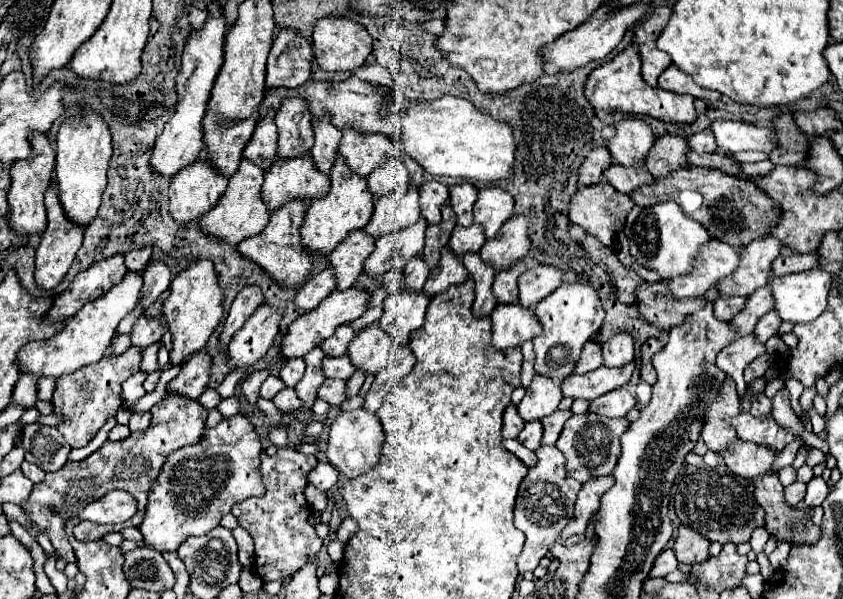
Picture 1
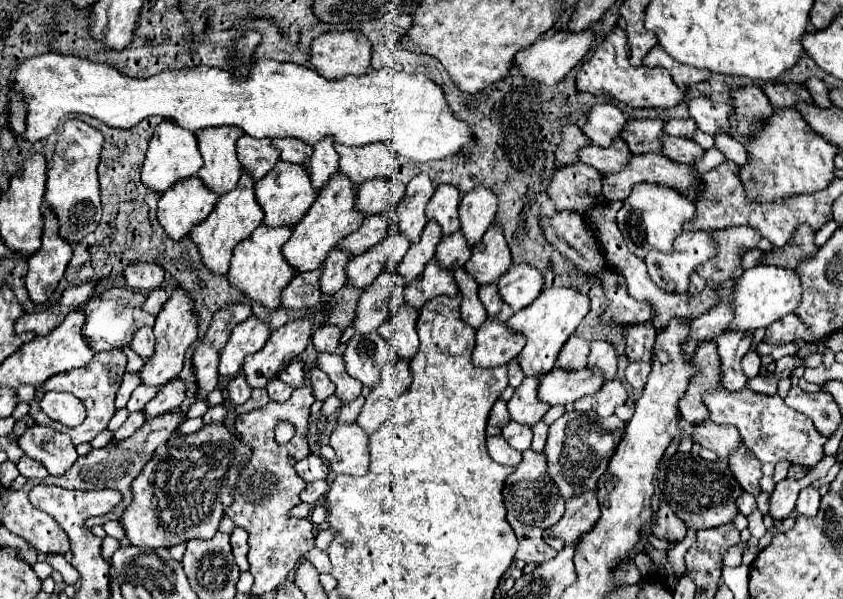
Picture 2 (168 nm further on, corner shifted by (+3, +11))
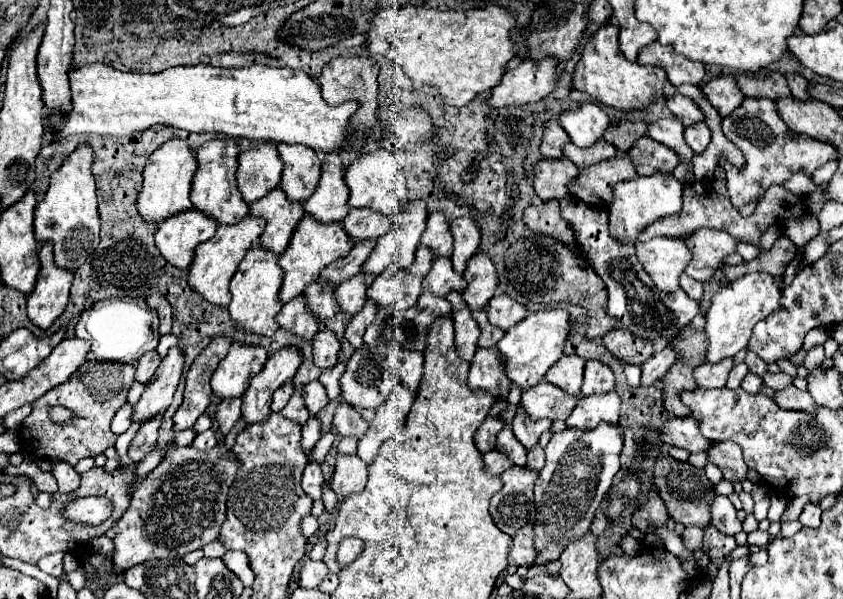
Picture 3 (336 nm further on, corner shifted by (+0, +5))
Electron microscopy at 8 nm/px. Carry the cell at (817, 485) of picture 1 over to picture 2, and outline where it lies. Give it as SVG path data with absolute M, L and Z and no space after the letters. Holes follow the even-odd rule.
M808 485L806 489L800 491L796 511L804 517L814 517L818 513L818 509L820 509L820 493L812 485Z

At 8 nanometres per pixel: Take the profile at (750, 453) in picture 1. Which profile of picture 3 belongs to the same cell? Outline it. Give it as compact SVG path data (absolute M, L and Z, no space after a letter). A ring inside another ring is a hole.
M671 417L659 433L659 439L665 445L675 445L675 447L683 447L691 453L697 451L707 451L707 447L711 445L709 439L705 439L699 431L699 421L695 421L693 417Z

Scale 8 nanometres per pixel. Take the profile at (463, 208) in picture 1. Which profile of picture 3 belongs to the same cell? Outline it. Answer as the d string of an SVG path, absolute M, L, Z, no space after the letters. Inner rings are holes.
M431 213L427 217L427 227L425 227L425 233L423 233L419 245L431 249L433 255L437 255L437 257L451 257L453 237L451 237L449 223L443 213Z

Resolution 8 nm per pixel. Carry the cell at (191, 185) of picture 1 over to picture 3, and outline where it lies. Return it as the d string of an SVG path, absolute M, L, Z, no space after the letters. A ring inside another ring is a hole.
M187 211L165 219L155 233L155 245L159 253L177 269L187 269L193 261L195 247L209 241L215 235L217 223L201 211Z

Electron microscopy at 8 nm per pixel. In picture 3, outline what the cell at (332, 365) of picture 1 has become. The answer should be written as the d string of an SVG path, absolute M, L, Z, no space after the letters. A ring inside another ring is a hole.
M341 403L337 407L333 425L341 437L357 437L357 439L361 439L369 427L369 423L359 415L359 411L347 403Z

